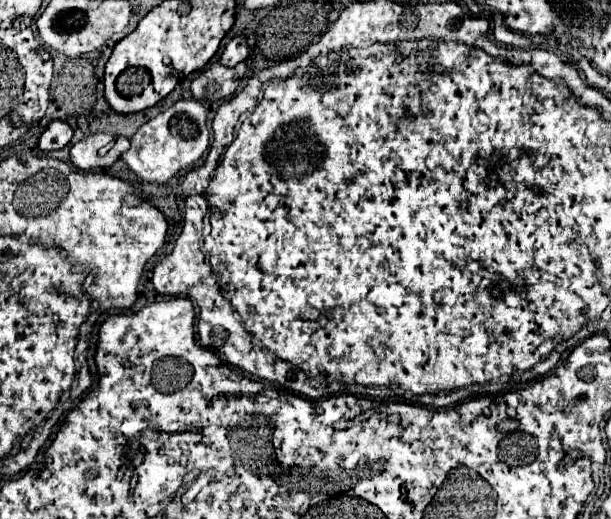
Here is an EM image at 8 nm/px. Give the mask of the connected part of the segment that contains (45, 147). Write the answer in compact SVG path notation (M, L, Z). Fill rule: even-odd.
M54 120L42 132L42 136L38 140L38 150L42 154L52 152L52 150L60 150L60 148L64 148L70 142L70 138L72 138L72 128L66 122Z

